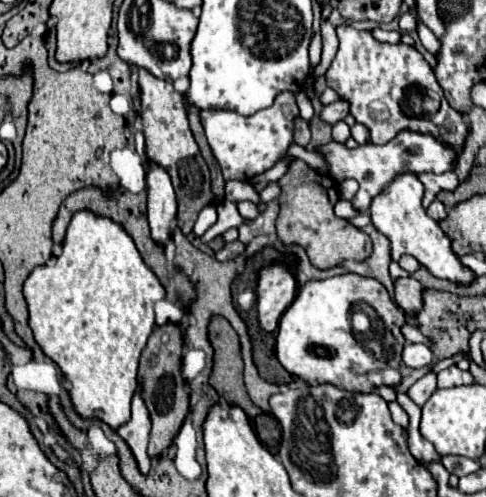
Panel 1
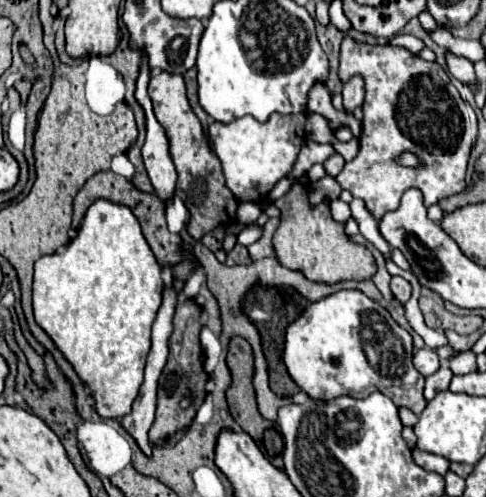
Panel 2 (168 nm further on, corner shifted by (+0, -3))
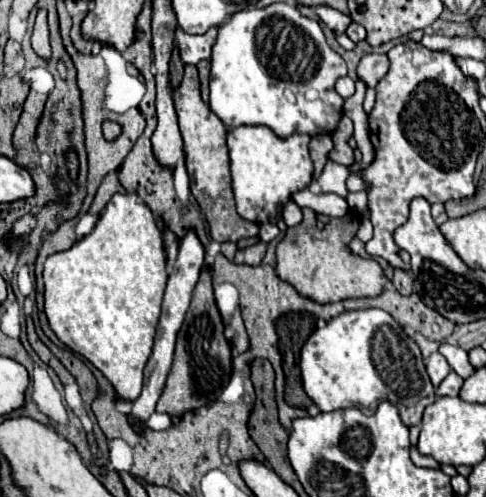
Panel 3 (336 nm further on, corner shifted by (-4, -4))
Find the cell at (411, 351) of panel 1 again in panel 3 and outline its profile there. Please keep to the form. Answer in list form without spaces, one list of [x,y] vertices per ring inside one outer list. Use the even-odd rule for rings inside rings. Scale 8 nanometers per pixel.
[[[433,352],[433,354],[427,358],[425,366],[427,366],[427,374],[429,374],[433,386],[439,386],[439,382],[451,372],[447,360],[445,360],[439,352]]]

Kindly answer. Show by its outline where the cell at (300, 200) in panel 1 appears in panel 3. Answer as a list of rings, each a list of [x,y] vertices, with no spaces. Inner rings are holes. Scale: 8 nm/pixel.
[[[303,208],[303,220],[297,226],[287,228],[285,238],[277,244],[277,276],[289,282],[299,290],[299,294],[315,300],[315,302],[337,302],[339,298],[357,298],[357,296],[377,296],[381,294],[387,278],[383,268],[373,258],[361,258],[353,254],[347,246],[359,228],[361,216],[337,220],[337,226],[325,224],[325,228],[317,228],[315,212],[311,208]]]

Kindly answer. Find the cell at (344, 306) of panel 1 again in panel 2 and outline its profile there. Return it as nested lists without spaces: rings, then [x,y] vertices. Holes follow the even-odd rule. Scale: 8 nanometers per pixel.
[[[339,291],[339,293],[333,293],[333,295],[313,303],[309,309],[305,309],[299,315],[297,321],[293,321],[287,327],[283,361],[287,365],[291,379],[311,399],[331,401],[341,395],[357,395],[357,393],[377,389],[383,395],[387,395],[397,407],[407,407],[413,413],[421,413],[427,405],[427,401],[423,397],[425,379],[413,367],[411,355],[413,355],[411,335],[393,321],[393,317],[389,315],[387,309],[383,309],[377,301],[369,299],[361,291]]]

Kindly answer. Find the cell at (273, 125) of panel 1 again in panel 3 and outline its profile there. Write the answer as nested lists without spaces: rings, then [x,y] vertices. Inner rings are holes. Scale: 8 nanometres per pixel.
[[[237,126],[227,130],[227,148],[231,160],[233,192],[237,212],[255,224],[277,222],[281,208],[295,190],[303,190],[311,182],[313,164],[309,158],[309,134],[291,134],[279,138],[267,126]]]

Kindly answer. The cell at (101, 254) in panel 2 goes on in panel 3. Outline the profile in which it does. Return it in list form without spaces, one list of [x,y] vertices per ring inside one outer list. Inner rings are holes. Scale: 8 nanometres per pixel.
[[[115,194],[101,212],[91,234],[69,250],[51,254],[43,268],[45,314],[55,336],[75,354],[87,358],[115,388],[117,396],[135,402],[143,388],[143,370],[153,352],[155,328],[161,316],[161,300],[167,284],[163,236],[151,210],[137,194]]]

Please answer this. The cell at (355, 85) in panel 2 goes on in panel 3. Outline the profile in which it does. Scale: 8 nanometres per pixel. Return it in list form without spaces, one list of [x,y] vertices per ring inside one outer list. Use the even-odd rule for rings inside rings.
[[[367,54],[357,66],[357,78],[365,82],[367,88],[375,88],[377,82],[387,74],[389,62],[385,54]]]

